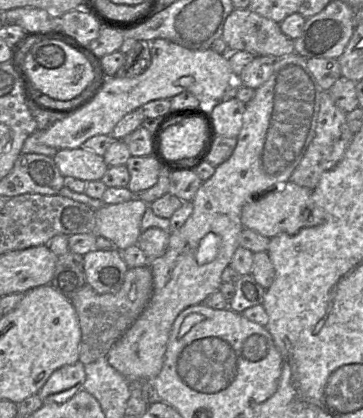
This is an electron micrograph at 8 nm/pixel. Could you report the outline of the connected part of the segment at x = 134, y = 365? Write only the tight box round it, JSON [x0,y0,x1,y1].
[106,53,322,382]

